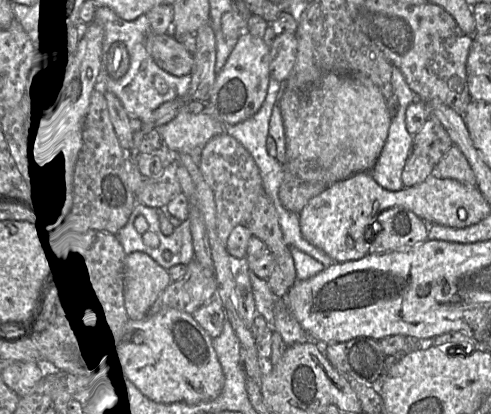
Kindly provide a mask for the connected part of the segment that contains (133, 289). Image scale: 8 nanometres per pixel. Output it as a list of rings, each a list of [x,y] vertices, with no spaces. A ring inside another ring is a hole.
[[[143,252],[126,255],[124,307],[131,320],[139,320],[171,283],[168,271]]]

